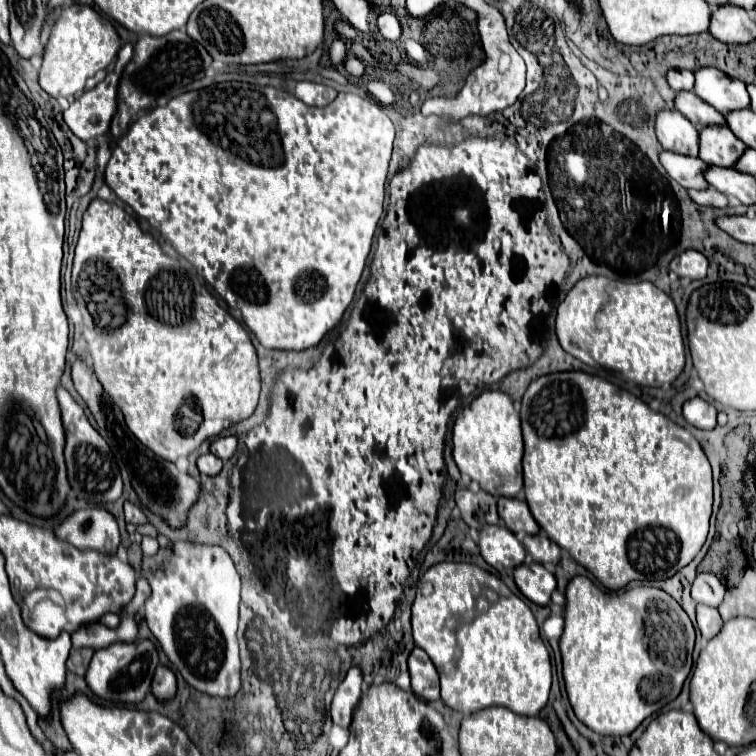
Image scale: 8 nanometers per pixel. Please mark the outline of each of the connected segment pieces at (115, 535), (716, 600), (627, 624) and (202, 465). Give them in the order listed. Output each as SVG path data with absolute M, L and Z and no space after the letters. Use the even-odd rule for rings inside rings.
M105 508L75 512L55 530L55 534L79 550L99 550L103 554L115 554L121 542L117 522Z
M697 574L693 586L691 586L691 596L699 604L707 606L719 606L725 596L725 586L719 582L715 574Z
M575 576L567 584L565 598L565 628L559 650L571 708L575 716L597 734L625 736L679 696L693 666L693 624L683 608L657 588L637 586L619 596L619 592L597 588L585 576ZM649 606L659 606L659 622L681 622L681 626L685 626L685 662L661 662L657 654L649 654L649 646L645 646Z
M203 454L197 458L197 468L201 474L207 474L207 476L215 476L219 470L221 470L221 460L213 454Z

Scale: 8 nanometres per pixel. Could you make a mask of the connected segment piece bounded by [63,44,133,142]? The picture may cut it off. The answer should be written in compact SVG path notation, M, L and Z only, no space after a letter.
M123 44L123 48L117 54L117 62L111 74L107 74L107 78L103 82L99 82L93 90L85 92L83 96L79 96L77 100L71 102L71 106L63 112L63 120L65 124L71 128L71 132L81 138L81 140L95 140L101 134L109 132L109 122L113 118L113 110L117 110L117 82L121 80L121 68L125 68L129 64L129 58L133 58L133 46L131 44Z

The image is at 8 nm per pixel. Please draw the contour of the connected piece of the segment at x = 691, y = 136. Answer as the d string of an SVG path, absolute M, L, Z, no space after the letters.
M663 108L655 118L655 134L665 150L685 156L697 156L697 130L677 110Z

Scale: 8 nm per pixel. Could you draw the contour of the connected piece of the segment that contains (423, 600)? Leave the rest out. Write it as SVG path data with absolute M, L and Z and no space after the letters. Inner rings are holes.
M439 562L419 578L411 612L415 646L423 648L435 664L441 678L441 700L449 708L471 714L487 706L505 706L521 716L537 716L547 704L551 690L549 652L539 636L539 628L529 606L497 576L475 564ZM447 616L459 616L459 620L451 626L445 624Z

